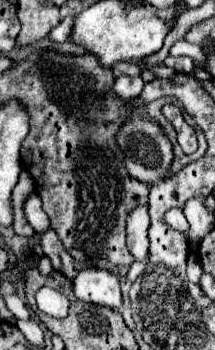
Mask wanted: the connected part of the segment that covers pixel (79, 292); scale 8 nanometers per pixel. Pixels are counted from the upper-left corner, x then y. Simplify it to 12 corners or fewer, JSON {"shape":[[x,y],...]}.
{"shape":[[80,269],[74,295],[118,311],[118,277],[104,269]]}

